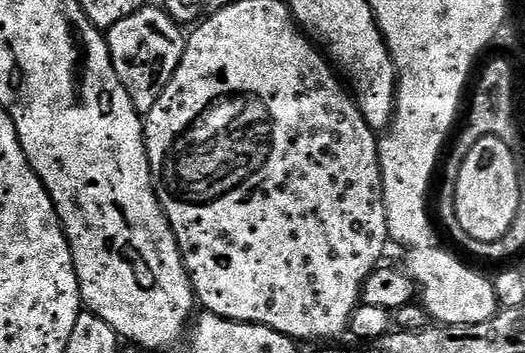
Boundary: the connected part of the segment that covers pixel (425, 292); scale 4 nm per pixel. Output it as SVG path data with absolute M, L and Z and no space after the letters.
M440 245L412 248L409 259L403 264L408 275L416 282L420 305L424 306L434 323L443 326L455 324L483 324L497 315L499 303L495 288L488 277L472 270L465 262L460 262L453 254L440 250Z

